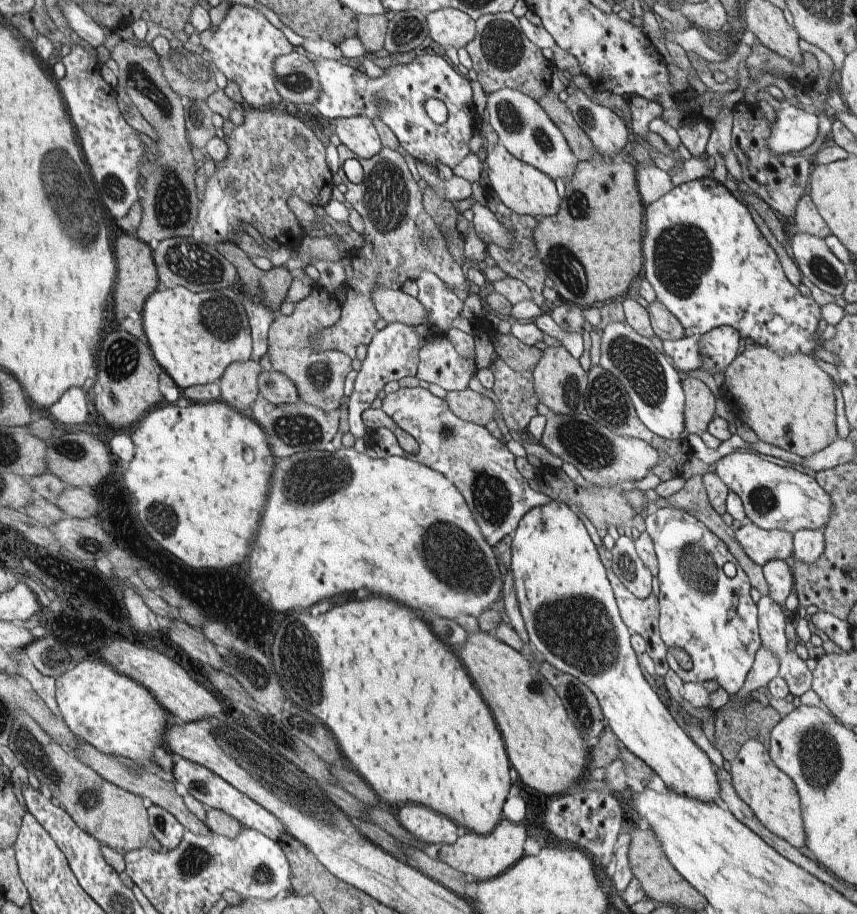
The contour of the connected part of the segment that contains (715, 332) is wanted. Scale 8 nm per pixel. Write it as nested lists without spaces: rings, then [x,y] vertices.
[[[722,325],[709,330],[701,338],[699,349],[703,364],[698,369],[713,370],[725,368],[738,356],[740,333],[730,325]]]

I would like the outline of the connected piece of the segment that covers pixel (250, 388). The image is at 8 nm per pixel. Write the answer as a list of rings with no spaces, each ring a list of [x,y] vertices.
[[[254,359],[230,365],[219,382],[221,400],[249,414],[253,402],[260,396],[259,377],[262,372],[259,361]]]

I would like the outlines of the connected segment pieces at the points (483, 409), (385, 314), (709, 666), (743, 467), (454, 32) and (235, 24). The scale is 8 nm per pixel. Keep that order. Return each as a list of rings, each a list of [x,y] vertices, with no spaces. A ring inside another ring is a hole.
[[[472,389],[448,391],[445,399],[458,418],[468,422],[485,427],[494,418],[494,401]]]
[[[374,287],[371,298],[378,314],[387,323],[404,323],[416,326],[426,322],[423,304],[401,288]]]
[[[665,507],[644,516],[644,519],[646,532],[653,540],[659,564],[657,578],[660,583],[658,598],[662,640],[666,642],[667,650],[682,648],[684,652],[688,652],[693,664],[691,671],[685,671],[674,656],[668,654],[669,668],[672,668],[684,683],[714,680],[730,697],[734,697],[743,687],[748,673],[752,670],[755,654],[762,645],[757,604],[750,597],[751,584],[747,574],[728,550],[727,544],[694,515],[675,507]],[[728,561],[737,567],[737,574],[733,578],[725,575],[722,570],[722,566]]]
[[[738,450],[716,462],[716,474],[730,491],[734,491],[743,502],[746,516],[764,530],[824,530],[833,513],[831,496],[818,481],[794,468],[778,465],[760,458],[758,454]]]
[[[440,9],[434,13],[426,14],[426,18],[430,37],[436,42],[436,44],[433,42],[434,48],[442,48],[442,50],[445,50],[454,46],[454,48],[459,49],[468,45],[469,42],[472,42],[477,34],[476,20],[469,14],[458,9]]]
[[[232,3],[216,30],[210,27],[198,35],[207,58],[216,64],[216,68],[226,76],[229,83],[237,84],[244,105],[252,109],[266,109],[284,104],[284,98],[276,85],[275,62],[296,48],[260,10],[254,6]]]

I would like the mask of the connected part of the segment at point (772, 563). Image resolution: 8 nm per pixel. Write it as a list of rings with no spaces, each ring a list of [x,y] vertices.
[[[772,559],[762,567],[763,575],[769,584],[768,596],[780,606],[784,605],[794,586],[791,561]]]

